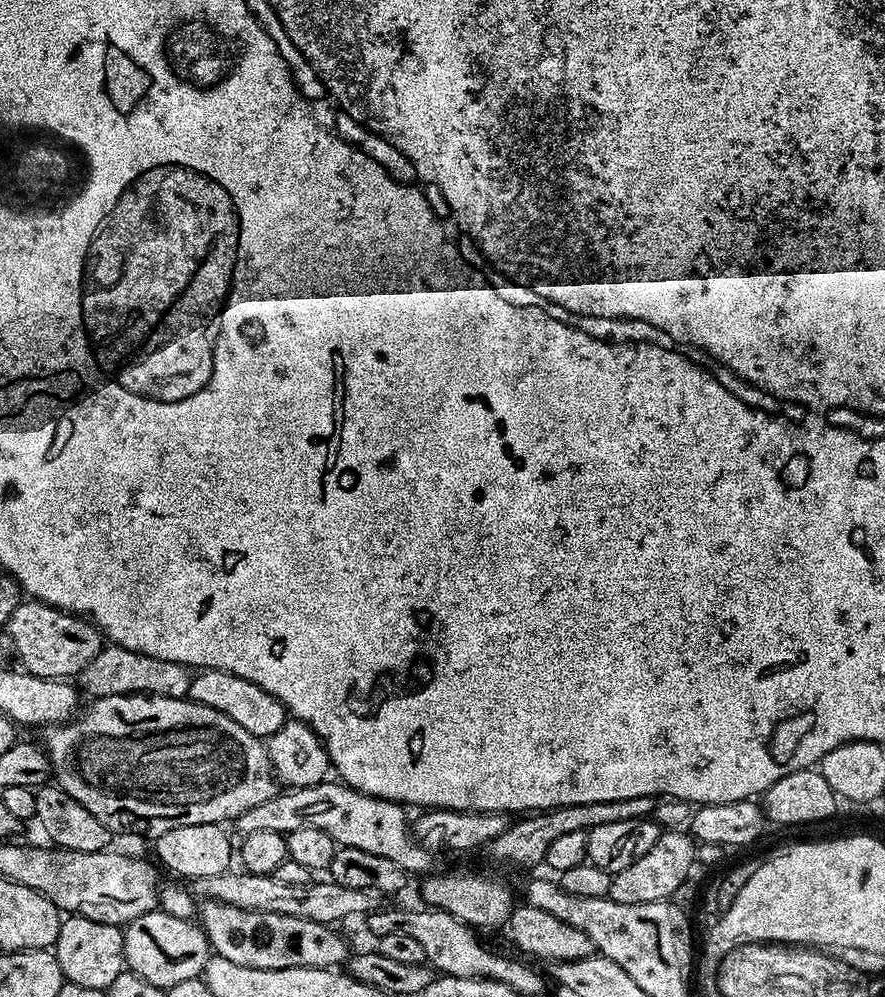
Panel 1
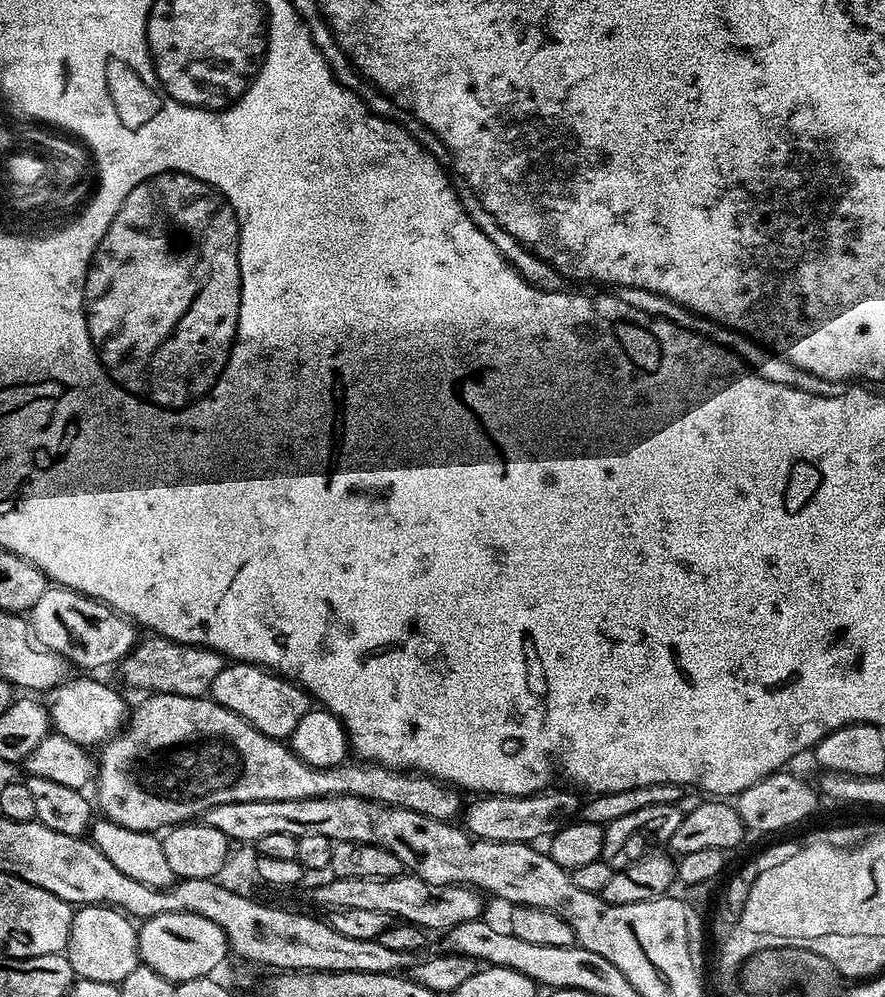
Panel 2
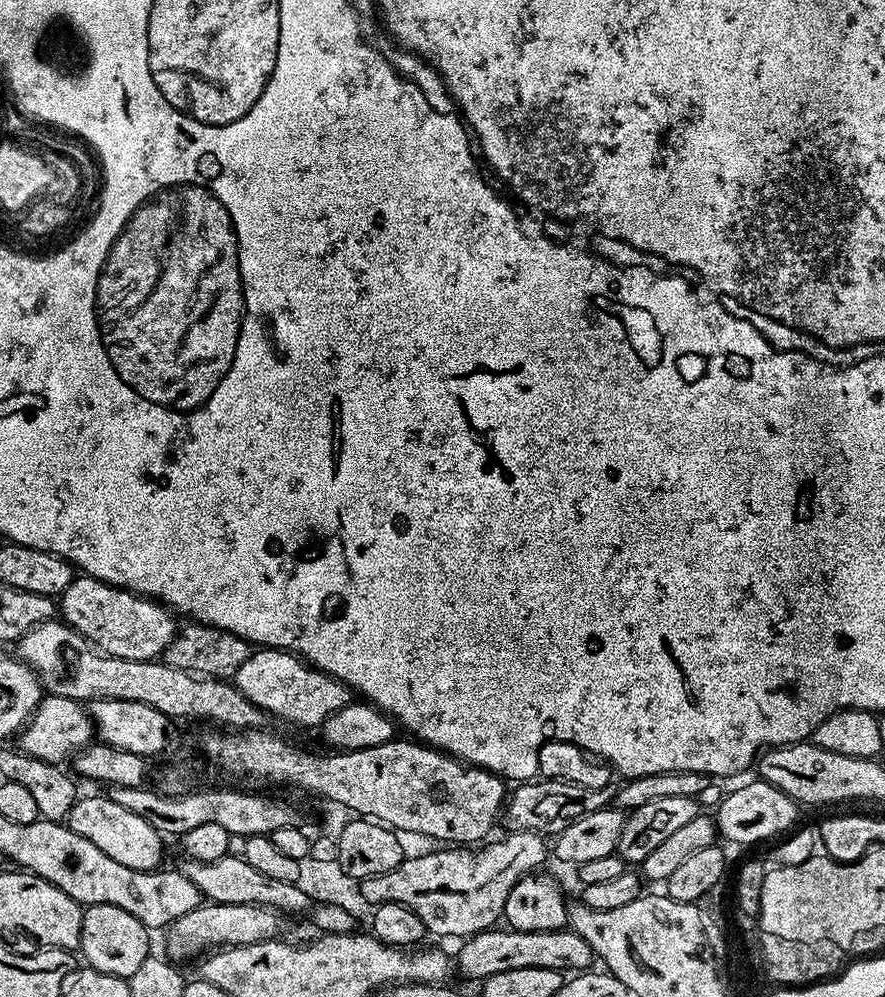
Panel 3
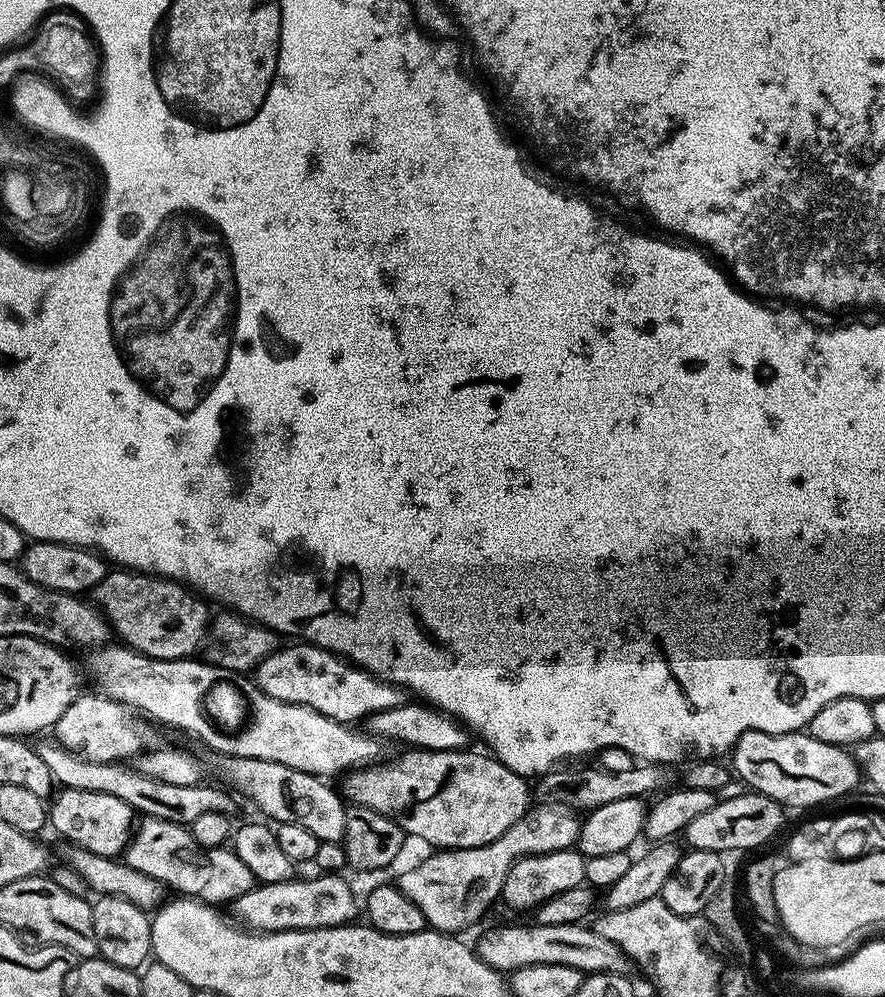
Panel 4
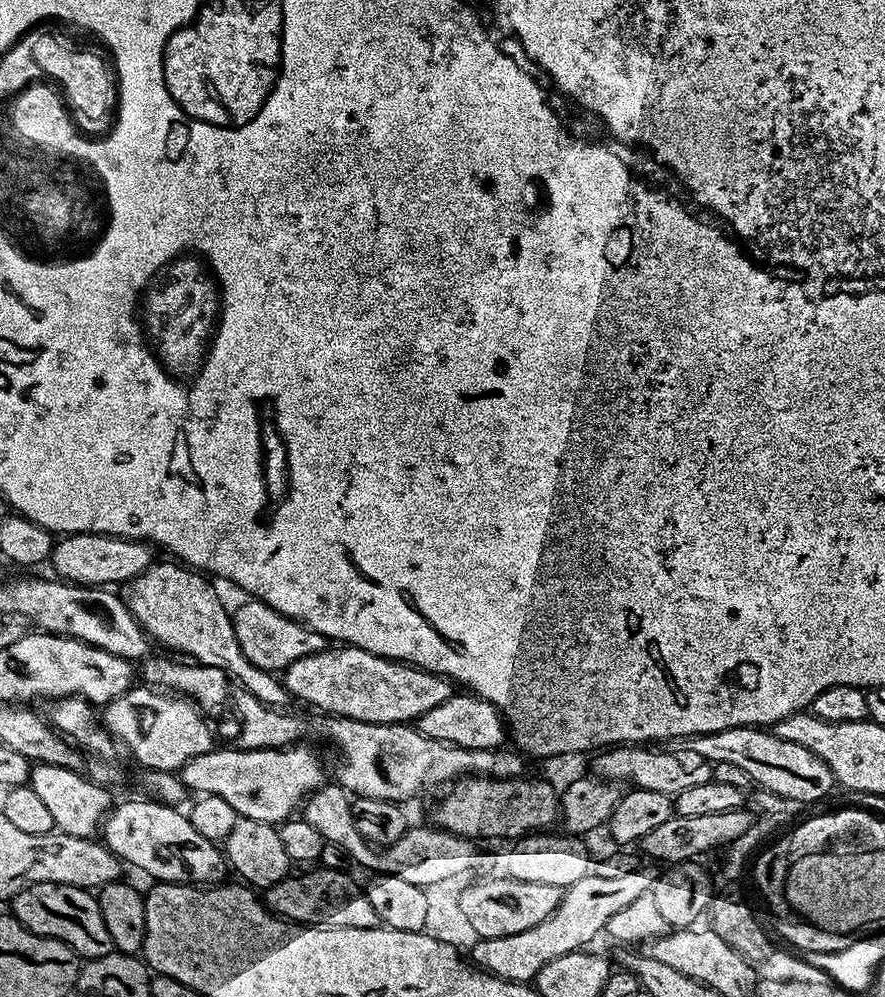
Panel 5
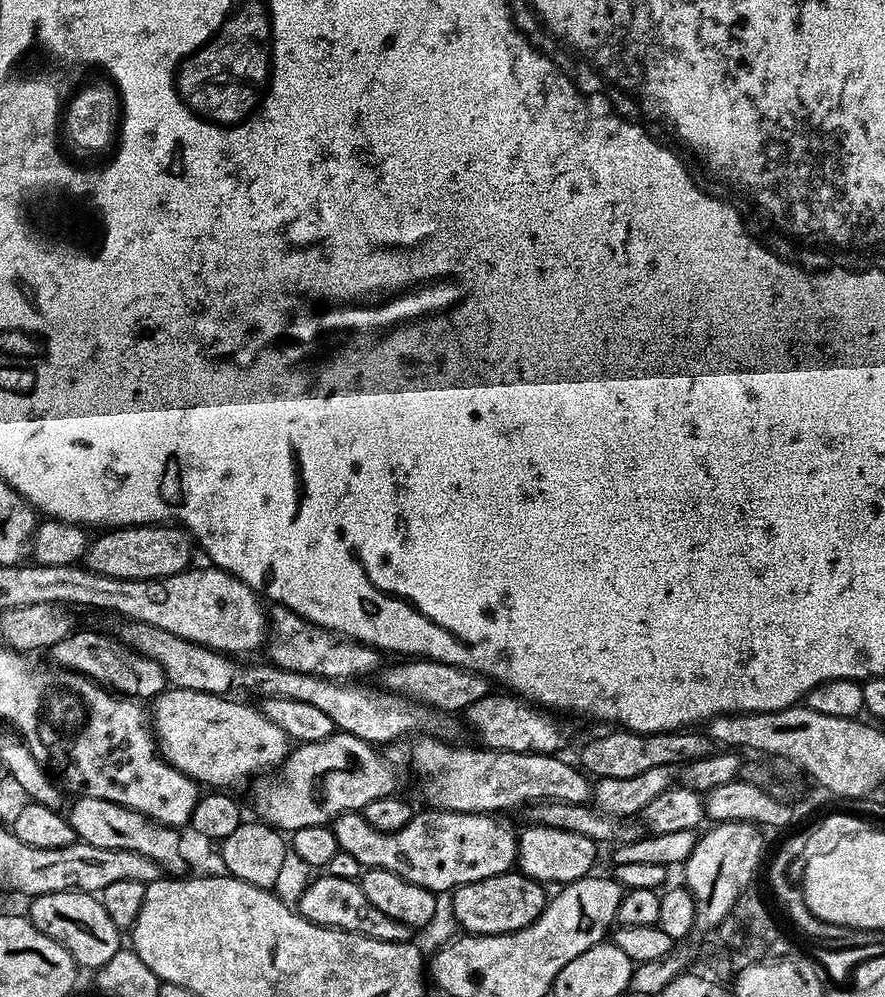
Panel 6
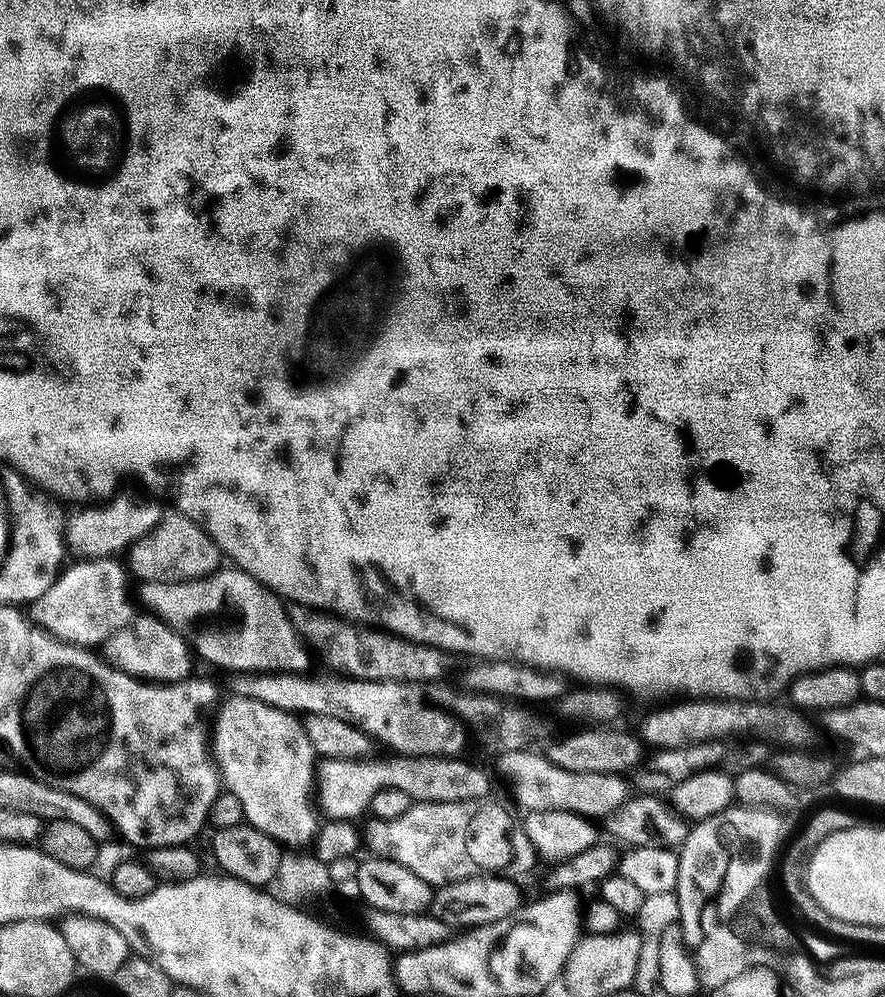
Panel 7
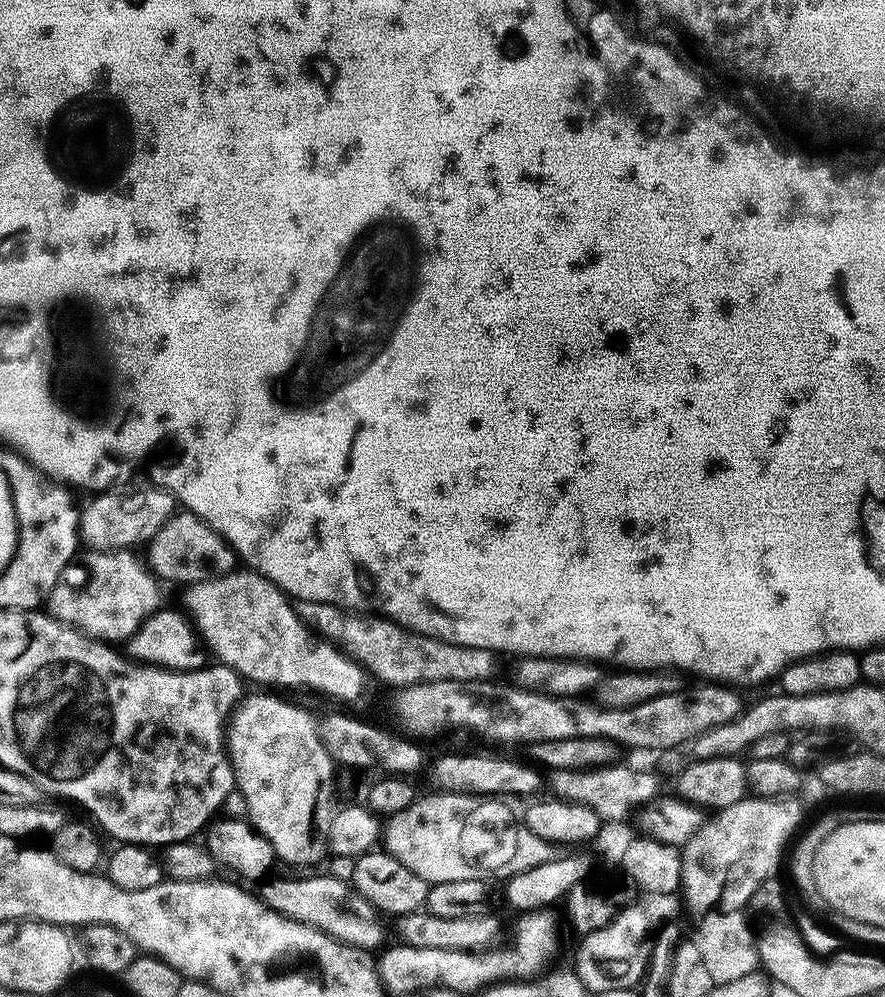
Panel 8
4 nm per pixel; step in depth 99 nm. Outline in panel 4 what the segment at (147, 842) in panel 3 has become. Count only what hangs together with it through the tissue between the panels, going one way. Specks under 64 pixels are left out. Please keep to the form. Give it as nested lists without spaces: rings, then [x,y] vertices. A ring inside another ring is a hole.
[[[60,788],[50,804],[50,828],[62,839],[69,840],[69,845],[99,856],[116,858],[125,851],[132,838],[134,813],[126,802],[122,802],[122,798],[113,798],[111,794],[98,794],[98,790]]]

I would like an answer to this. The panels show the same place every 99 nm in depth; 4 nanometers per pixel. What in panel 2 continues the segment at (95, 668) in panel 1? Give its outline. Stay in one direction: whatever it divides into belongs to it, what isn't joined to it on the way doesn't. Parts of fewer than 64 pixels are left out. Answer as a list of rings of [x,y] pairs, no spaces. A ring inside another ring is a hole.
[[[155,634],[141,639],[136,647],[122,658],[118,665],[120,680],[128,688],[137,688],[140,694],[178,694],[179,696],[207,697],[212,691],[214,678],[221,673],[225,657],[209,648],[193,644],[179,644]]]

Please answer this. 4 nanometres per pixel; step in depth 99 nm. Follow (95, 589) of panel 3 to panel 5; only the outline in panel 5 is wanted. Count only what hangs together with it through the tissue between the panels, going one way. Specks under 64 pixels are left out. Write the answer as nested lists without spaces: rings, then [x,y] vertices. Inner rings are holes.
[[[179,562],[168,563],[172,564],[153,563],[152,567],[147,568],[145,572],[138,574],[123,585],[122,599],[133,619],[140,625],[140,631],[148,637],[149,641],[156,643],[157,640],[162,647],[169,648],[172,651],[169,653],[184,654],[186,656],[183,657],[191,658],[197,664],[214,666],[215,669],[222,670],[268,707],[277,710],[289,707],[292,699],[289,692],[285,690],[283,683],[273,673],[264,672],[254,666],[242,654],[242,648],[238,646],[238,640],[234,638],[234,628],[229,609],[224,609],[224,604],[220,601],[219,594],[212,589],[213,581],[207,575],[201,574],[199,571]]]

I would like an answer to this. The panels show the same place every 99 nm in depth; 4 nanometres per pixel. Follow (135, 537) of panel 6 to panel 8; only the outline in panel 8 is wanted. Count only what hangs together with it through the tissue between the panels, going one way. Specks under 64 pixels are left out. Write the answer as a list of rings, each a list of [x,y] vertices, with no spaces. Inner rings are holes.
[[[187,510],[177,511],[166,526],[154,534],[154,538],[146,545],[146,551],[146,562],[157,577],[166,582],[173,580],[183,586],[229,576],[238,568],[238,555],[231,544],[223,540],[202,518]]]

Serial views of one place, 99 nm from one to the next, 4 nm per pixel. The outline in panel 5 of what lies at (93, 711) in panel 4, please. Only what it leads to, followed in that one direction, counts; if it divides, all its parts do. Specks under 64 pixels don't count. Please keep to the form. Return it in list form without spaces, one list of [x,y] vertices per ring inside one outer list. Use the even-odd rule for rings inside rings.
[[[133,686],[116,700],[103,705],[102,724],[113,741],[121,740],[128,752],[141,764],[141,769],[153,772],[175,773],[190,758],[203,752],[213,751],[212,732],[207,728],[205,717],[195,704],[179,694],[169,694],[164,690],[153,690],[148,686]]]

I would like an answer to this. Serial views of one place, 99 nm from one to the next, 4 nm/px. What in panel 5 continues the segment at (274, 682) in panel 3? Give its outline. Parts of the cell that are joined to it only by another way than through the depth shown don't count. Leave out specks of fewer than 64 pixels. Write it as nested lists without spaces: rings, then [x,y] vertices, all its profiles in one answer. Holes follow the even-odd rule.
[[[332,646],[318,654],[310,654],[306,658],[298,658],[298,662],[290,662],[290,666],[284,669],[282,673],[282,683],[286,691],[289,692],[291,699],[298,702],[301,700],[304,704],[309,704],[312,708],[317,708],[320,712],[329,712],[329,717],[345,716],[351,720],[358,722],[370,722],[371,724],[407,724],[411,725],[422,714],[426,714],[426,710],[434,710],[434,706],[442,706],[442,702],[449,700],[454,694],[453,681],[446,676],[435,676],[432,672],[423,672],[420,668],[415,668],[412,664],[401,664],[399,660],[387,660],[381,656],[370,654],[361,648],[351,646]]]

